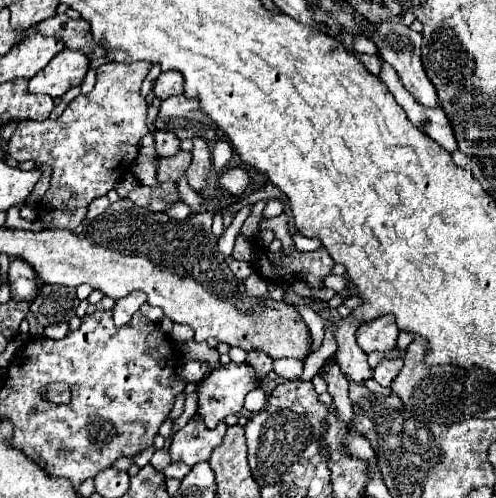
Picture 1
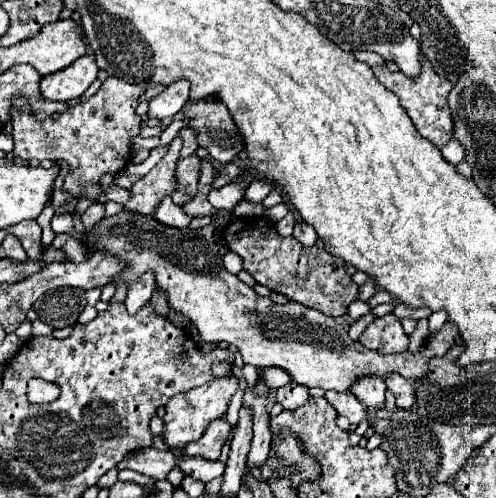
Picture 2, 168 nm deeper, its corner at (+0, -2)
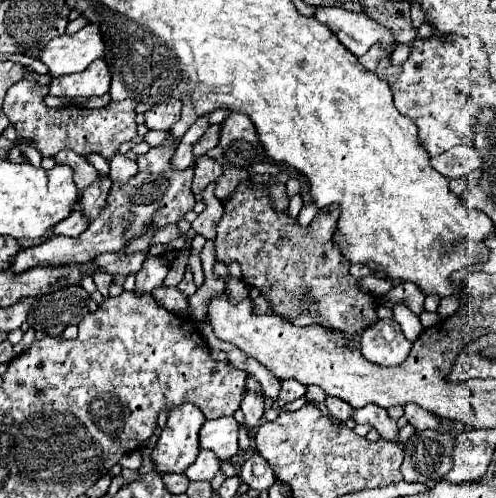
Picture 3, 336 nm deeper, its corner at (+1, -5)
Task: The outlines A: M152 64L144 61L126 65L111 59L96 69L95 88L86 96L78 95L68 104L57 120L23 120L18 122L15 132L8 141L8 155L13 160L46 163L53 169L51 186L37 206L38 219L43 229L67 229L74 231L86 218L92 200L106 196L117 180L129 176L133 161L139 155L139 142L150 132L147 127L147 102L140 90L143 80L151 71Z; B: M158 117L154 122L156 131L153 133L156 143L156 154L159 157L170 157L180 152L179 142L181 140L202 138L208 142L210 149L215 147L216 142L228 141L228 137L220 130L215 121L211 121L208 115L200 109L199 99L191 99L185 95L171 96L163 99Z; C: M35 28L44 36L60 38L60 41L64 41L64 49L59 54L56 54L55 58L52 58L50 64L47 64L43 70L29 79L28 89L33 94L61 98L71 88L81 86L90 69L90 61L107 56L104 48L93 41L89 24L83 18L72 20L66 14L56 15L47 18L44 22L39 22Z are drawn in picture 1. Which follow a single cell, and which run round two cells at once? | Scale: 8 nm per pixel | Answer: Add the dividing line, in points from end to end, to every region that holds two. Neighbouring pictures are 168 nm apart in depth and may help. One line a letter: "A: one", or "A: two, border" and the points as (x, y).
A: one
B: two, border (156, 130), (168, 130), (174, 133), (180, 140)
C: two, border (64, 47), (80, 50), (90, 60)

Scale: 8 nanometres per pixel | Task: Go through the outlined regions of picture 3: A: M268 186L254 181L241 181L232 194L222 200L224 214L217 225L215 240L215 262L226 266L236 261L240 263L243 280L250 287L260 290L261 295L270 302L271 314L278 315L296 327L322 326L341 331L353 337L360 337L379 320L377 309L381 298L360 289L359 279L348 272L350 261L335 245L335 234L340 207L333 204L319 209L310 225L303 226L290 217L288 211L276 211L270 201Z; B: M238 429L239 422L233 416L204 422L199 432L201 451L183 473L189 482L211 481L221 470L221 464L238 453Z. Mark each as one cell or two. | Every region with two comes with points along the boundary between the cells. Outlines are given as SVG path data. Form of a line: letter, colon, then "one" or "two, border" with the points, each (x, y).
A: one
B: two, border (201, 449), (210, 449), (222, 462)

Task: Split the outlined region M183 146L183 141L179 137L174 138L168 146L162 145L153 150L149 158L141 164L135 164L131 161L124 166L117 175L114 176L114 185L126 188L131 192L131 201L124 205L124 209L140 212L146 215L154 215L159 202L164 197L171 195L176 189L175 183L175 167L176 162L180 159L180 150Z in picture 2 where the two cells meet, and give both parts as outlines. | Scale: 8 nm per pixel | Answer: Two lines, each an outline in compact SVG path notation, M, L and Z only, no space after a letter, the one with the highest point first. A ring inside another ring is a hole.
M174 138L168 145L168 150L150 172L130 188L131 201L124 205L124 209L154 215L159 202L171 195L176 189L175 167L180 159L183 141Z
M162 145L153 150L149 155L149 158L141 164L135 164L131 161L124 166L117 175L114 176L114 185L126 188L126 190L130 190L141 178L144 178L150 170L159 162L161 158L163 158L164 154L168 150L168 146Z

